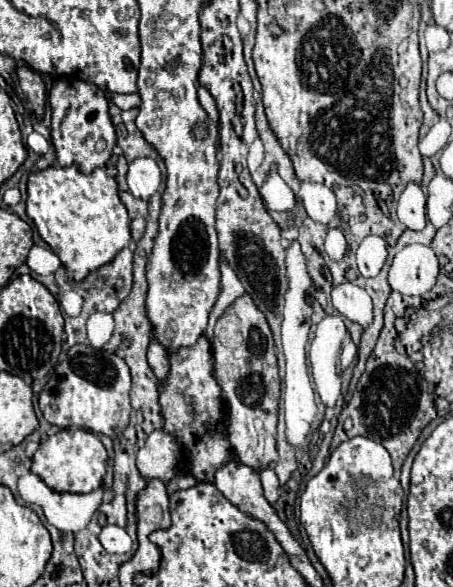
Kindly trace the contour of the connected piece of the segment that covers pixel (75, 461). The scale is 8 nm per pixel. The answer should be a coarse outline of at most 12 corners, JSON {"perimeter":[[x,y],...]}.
{"perimeter":[[87,429],[41,441],[31,471],[51,489],[91,493],[107,451]]}

